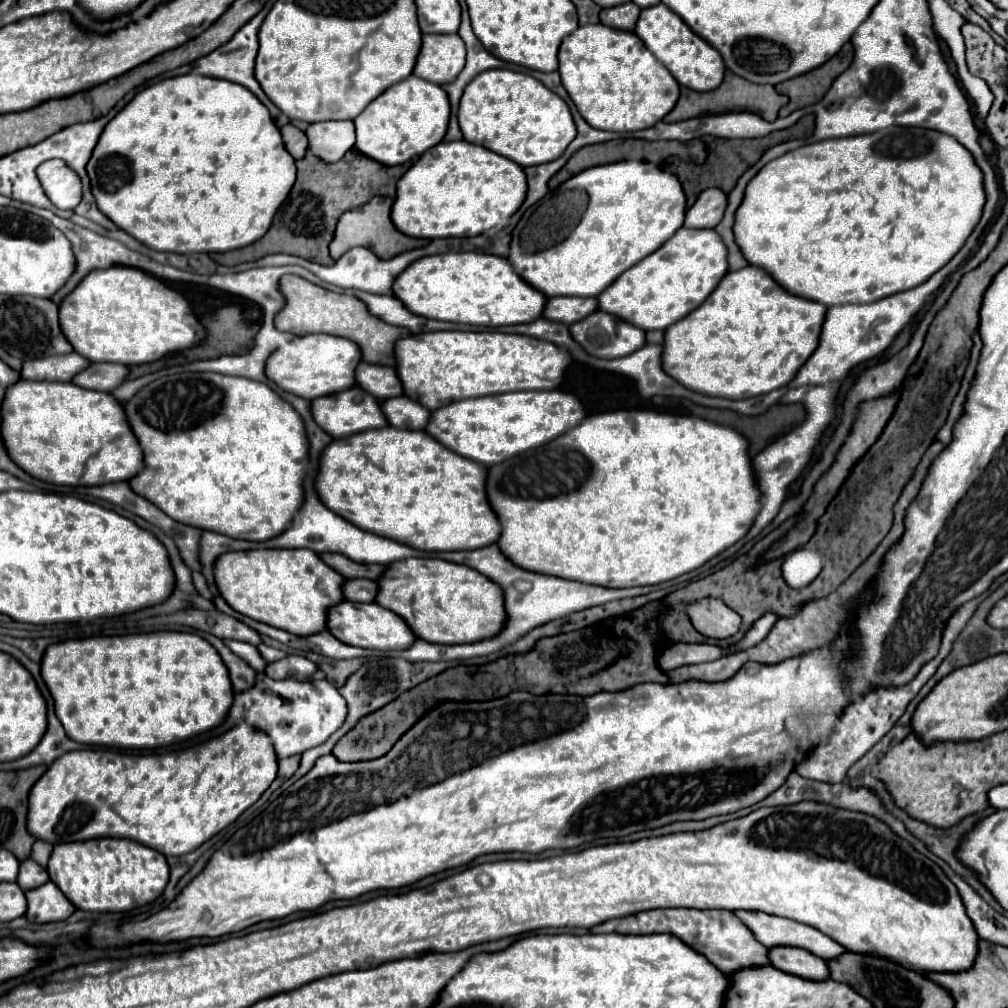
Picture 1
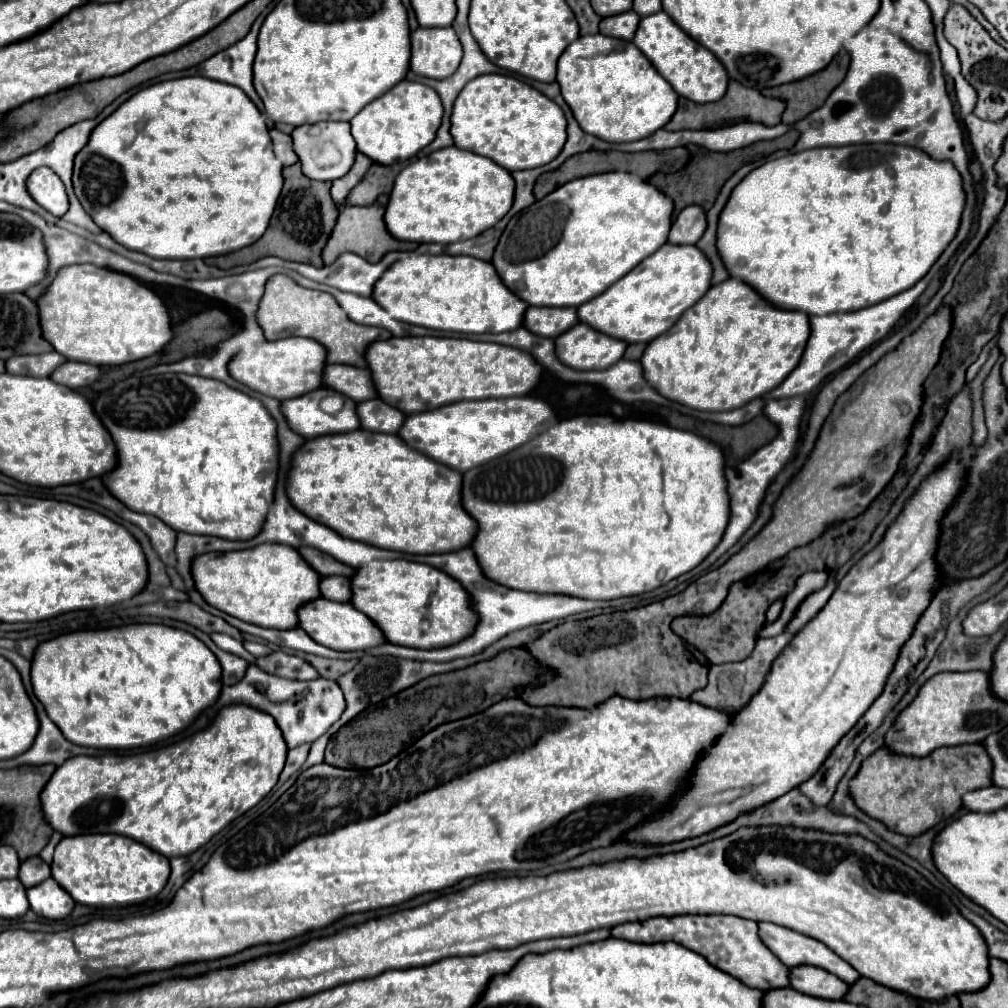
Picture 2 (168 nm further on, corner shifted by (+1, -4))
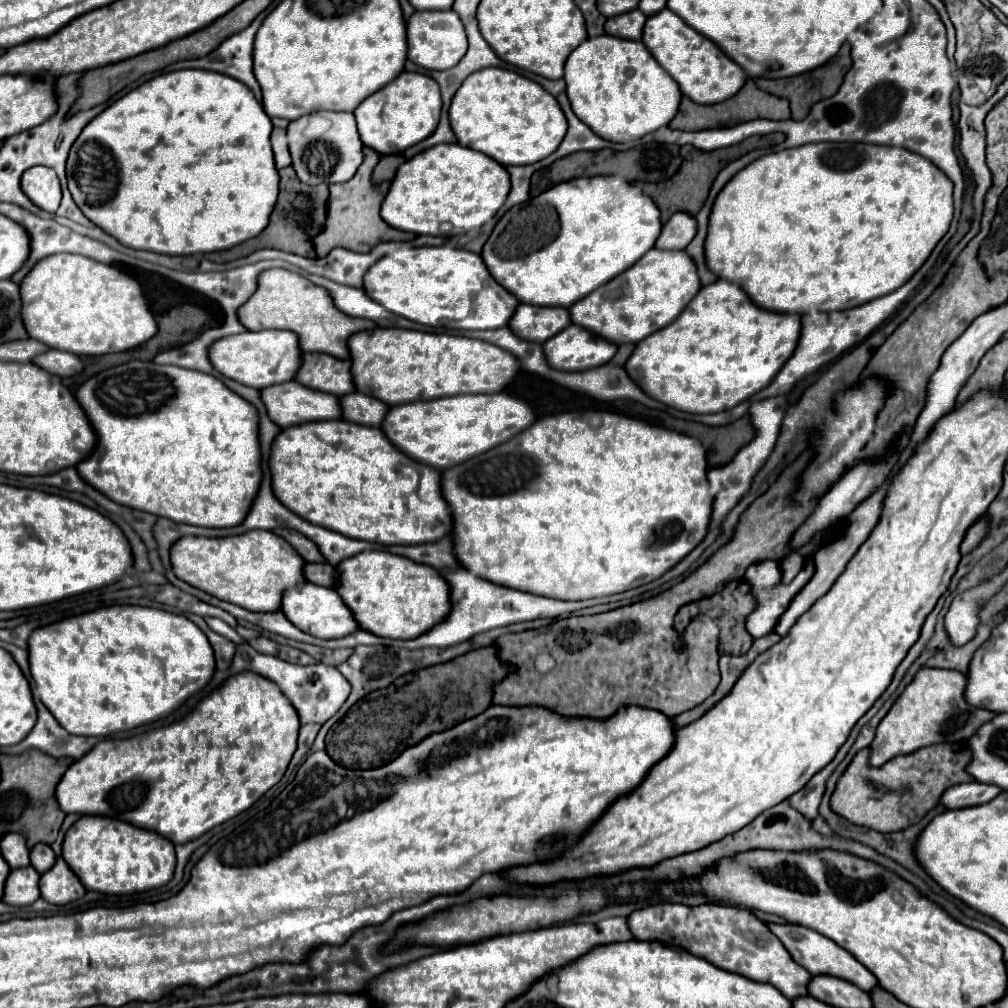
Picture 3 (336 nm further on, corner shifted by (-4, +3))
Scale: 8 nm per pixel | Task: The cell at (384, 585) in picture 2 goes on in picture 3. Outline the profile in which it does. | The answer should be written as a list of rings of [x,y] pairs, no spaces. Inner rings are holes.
[[[366,551],[336,567],[336,591],[364,631],[388,639],[416,639],[450,615],[450,585],[430,565],[388,551]]]

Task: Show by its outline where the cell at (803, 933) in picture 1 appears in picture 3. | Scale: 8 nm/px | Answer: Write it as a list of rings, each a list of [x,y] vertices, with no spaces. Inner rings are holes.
[[[772,923],[768,925],[770,931],[782,941],[782,945],[788,949],[788,953],[792,955],[792,959],[802,965],[804,969],[808,969],[808,973],[812,975],[820,975],[820,973],[826,973],[826,975],[834,975],[834,977],[840,977],[840,979],[846,979],[850,983],[856,983],[860,989],[868,991],[872,989],[872,985],[876,985],[876,977],[860,963],[856,961],[846,949],[838,947],[832,939],[808,929],[808,927],[802,927],[802,925],[792,925],[792,923]]]

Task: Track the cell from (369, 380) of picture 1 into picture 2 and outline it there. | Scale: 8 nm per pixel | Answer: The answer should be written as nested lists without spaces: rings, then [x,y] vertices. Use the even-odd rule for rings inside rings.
[[[327,364],[323,370],[323,386],[349,396],[355,402],[377,398],[367,368],[351,368],[347,364]]]

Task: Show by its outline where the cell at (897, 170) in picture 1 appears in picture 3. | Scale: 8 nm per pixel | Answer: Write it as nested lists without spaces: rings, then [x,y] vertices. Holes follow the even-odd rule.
[[[808,143],[804,147],[784,149],[778,153],[768,153],[750,165],[746,165],[742,171],[738,171],[726,187],[718,193],[712,215],[710,215],[710,231],[704,243],[708,267],[712,273],[716,273],[720,279],[736,281],[750,299],[768,311],[778,313],[798,313],[804,315],[808,311],[840,311],[840,309],[852,309],[862,303],[868,303],[876,297],[888,295],[896,289],[900,289],[930,257],[932,249],[938,245],[938,241],[948,233],[952,217],[954,217],[954,199],[952,199],[954,183],[926,157],[902,149],[902,147],[888,147],[888,145],[868,145],[868,143]],[[888,255],[894,257],[892,263],[888,263]],[[900,255],[906,259],[900,259]]]

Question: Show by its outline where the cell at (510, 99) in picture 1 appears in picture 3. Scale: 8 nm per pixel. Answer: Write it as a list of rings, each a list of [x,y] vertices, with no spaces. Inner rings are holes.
[[[486,67],[466,77],[452,99],[450,125],[460,145],[482,151],[504,167],[542,161],[558,149],[568,131],[566,115],[544,87],[500,67]]]

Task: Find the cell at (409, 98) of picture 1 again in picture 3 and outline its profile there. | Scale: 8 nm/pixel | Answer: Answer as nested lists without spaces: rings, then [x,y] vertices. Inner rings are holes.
[[[402,71],[392,83],[366,97],[354,111],[354,117],[358,121],[362,143],[382,155],[390,155],[404,151],[432,135],[440,121],[440,107],[440,87],[432,77]]]

